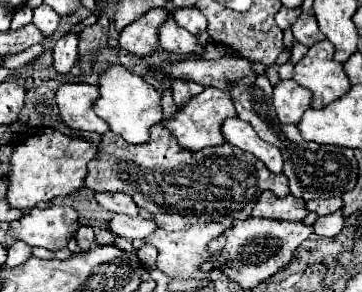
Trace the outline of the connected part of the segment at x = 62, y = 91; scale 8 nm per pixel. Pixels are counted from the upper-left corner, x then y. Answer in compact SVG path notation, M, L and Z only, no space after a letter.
M61 83L55 89L59 115L67 127L105 133L109 127L93 113L93 99L97 99L97 87L89 83Z

